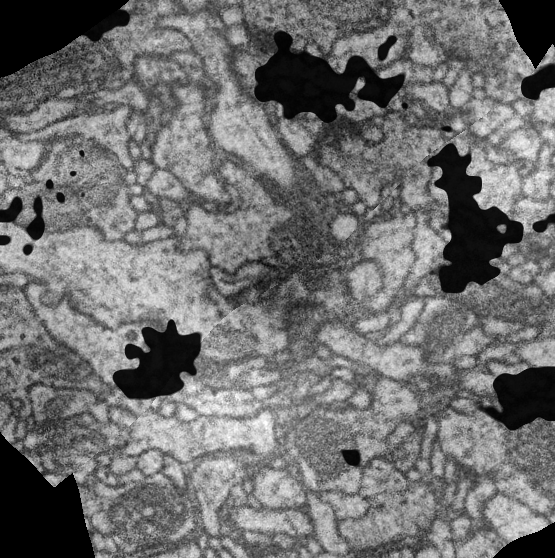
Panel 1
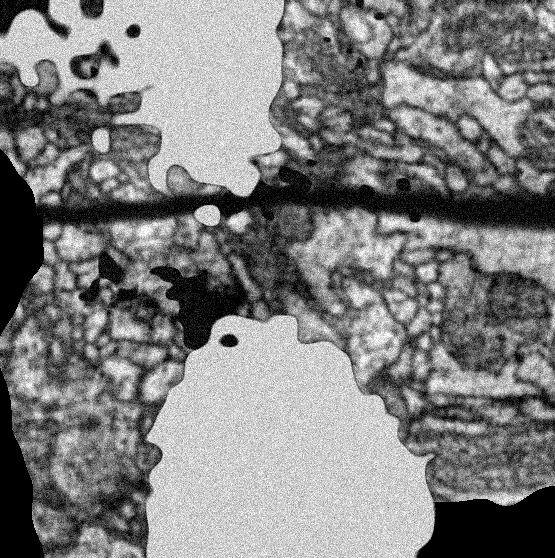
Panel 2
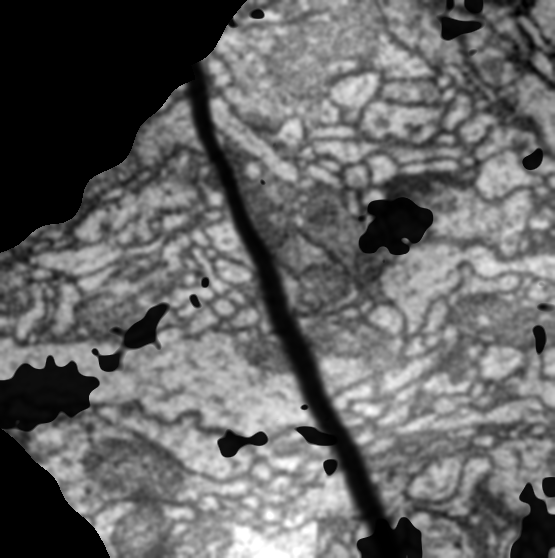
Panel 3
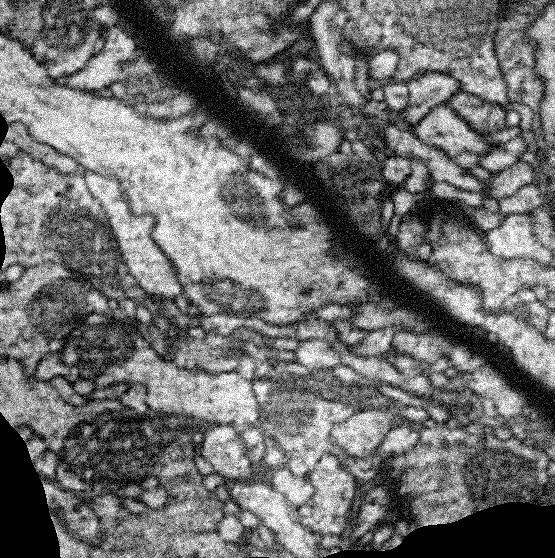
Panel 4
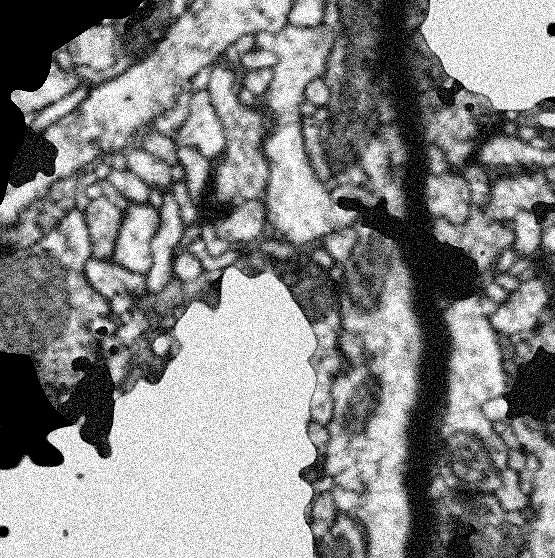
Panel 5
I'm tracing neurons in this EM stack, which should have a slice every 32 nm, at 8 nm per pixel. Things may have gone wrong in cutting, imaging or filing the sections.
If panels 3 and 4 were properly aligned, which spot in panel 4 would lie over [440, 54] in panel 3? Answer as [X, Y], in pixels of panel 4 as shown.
[524, 89]

